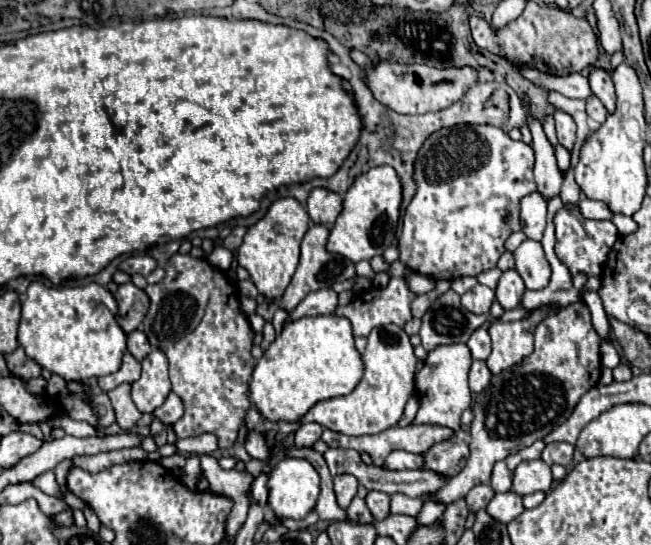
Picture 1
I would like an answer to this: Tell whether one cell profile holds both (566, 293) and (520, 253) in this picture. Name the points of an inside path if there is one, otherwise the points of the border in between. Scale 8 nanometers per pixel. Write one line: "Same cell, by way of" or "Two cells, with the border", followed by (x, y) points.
Two cells, with the border (527, 290), (542, 290), (543, 288), (546, 288), (549, 285), (551, 279), (551, 265), (549, 264), (547, 257), (545, 256), (543, 245), (540, 242)

